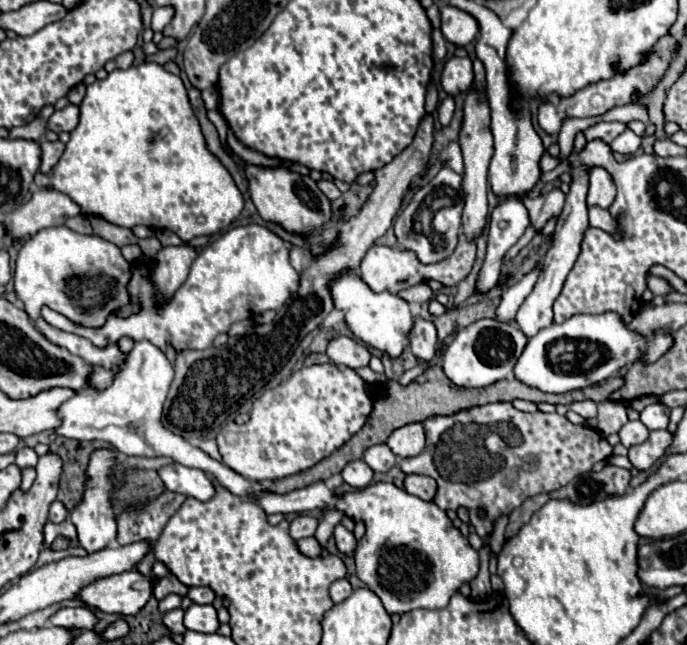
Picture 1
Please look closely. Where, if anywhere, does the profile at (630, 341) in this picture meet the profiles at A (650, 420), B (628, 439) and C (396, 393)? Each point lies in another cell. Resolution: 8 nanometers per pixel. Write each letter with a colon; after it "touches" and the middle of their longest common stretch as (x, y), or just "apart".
A: apart
B: apart
C: touches (533, 387)

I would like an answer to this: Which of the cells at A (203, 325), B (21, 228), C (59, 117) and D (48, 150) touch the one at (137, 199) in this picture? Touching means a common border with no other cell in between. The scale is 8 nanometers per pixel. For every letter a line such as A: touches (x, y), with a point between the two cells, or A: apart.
A: touches (222, 231)
B: touches (63, 193)
C: touches (78, 120)
D: touches (55, 164)

